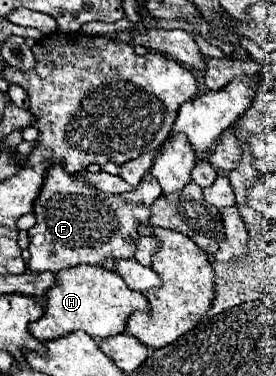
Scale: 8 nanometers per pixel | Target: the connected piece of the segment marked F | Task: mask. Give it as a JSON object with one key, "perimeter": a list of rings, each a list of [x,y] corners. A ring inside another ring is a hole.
{"perimeter":[[[53,164],[33,208],[37,224],[31,230],[37,230],[37,248],[29,248],[31,258],[27,268],[31,272],[59,272],[83,262],[101,264],[103,258],[133,258],[139,240],[137,226],[147,224],[149,208],[159,194],[161,186],[153,180],[151,172],[143,176],[133,192],[115,196],[95,190],[81,182],[77,174],[67,174],[59,164]]]}

